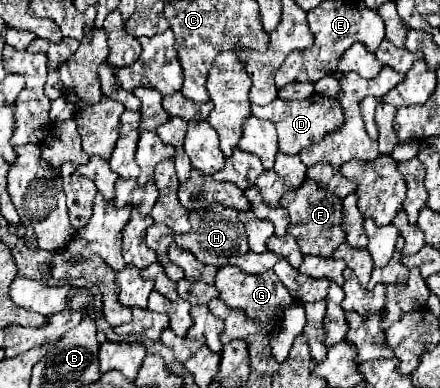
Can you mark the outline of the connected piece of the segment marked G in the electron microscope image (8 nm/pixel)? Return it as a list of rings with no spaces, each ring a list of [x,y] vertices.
[[[225,265],[219,269],[219,273],[215,277],[215,287],[219,291],[219,299],[225,301],[225,305],[243,309],[249,319],[259,319],[259,321],[275,319],[275,317],[283,315],[283,311],[293,303],[291,293],[279,281],[279,277],[275,277],[273,269],[269,269],[261,275],[249,275],[249,273],[243,273],[235,265]]]

